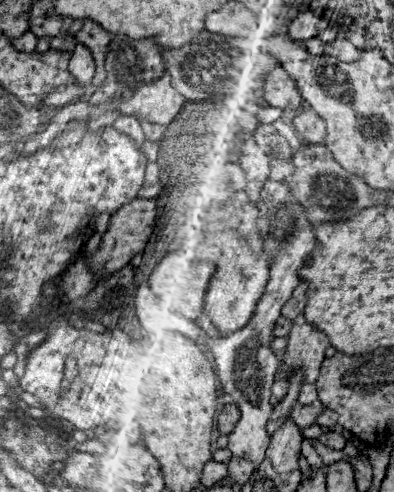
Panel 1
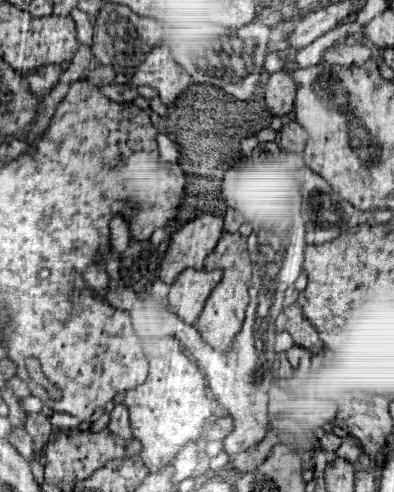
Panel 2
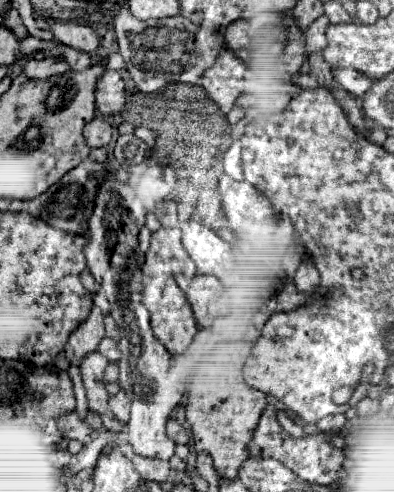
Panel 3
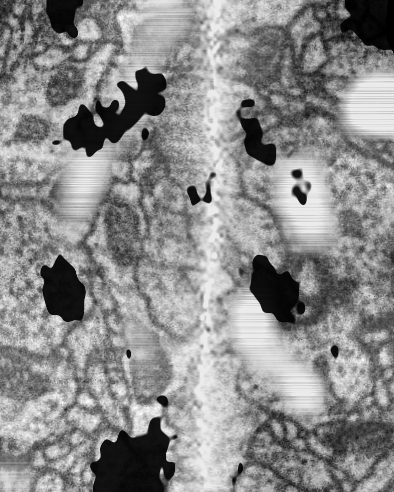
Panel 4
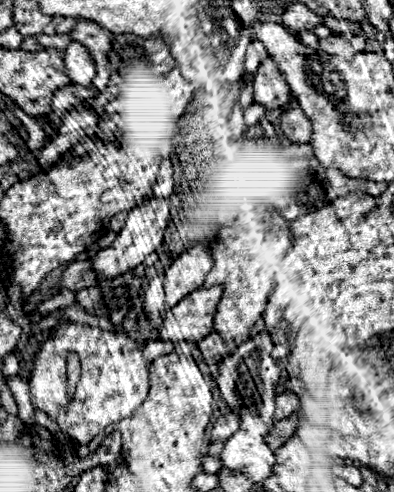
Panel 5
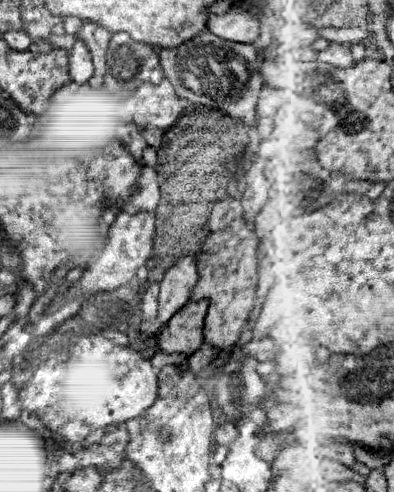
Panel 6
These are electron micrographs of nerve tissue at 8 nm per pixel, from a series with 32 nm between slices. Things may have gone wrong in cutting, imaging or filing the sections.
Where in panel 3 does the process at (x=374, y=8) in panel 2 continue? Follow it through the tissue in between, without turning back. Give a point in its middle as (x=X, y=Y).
(x=11, y=21)

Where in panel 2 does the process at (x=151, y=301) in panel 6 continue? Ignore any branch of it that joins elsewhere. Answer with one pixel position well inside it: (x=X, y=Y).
(x=279, y=237)

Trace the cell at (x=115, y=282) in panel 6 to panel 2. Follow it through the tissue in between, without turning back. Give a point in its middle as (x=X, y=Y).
(x=159, y=199)

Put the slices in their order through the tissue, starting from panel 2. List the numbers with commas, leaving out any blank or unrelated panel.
2, 3, 4, 1, 5, 6

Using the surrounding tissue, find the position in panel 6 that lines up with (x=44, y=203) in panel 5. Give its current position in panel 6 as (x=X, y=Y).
(x=26, y=197)

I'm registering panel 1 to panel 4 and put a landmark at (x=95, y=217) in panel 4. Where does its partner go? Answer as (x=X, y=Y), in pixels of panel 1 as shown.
(x=311, y=220)

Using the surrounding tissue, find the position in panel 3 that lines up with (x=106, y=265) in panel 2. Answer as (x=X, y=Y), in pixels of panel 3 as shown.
(x=295, y=269)

